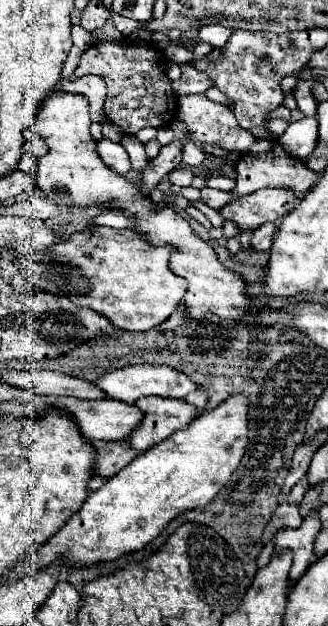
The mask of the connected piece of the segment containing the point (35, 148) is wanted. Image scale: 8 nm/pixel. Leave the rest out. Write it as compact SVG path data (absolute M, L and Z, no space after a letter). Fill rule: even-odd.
M27 128L23 136L25 136L25 140L23 140L23 152L25 152L25 154L31 154L33 158L39 158L39 156L45 156L45 154L47 154L47 146L45 146L43 140L33 132L33 128Z

